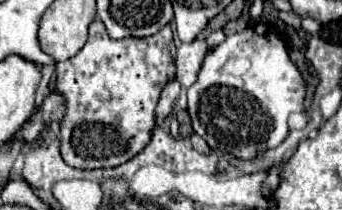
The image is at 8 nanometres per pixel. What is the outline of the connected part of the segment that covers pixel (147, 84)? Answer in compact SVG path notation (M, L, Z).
M101 20L89 26L87 44L69 60L57 62L55 88L67 98L67 114L61 122L61 156L73 168L111 168L137 156L149 142L153 132L153 112L159 102L159 94L169 80L175 78L173 60L173 34L165 26L157 34L147 38L123 38L111 40Z

